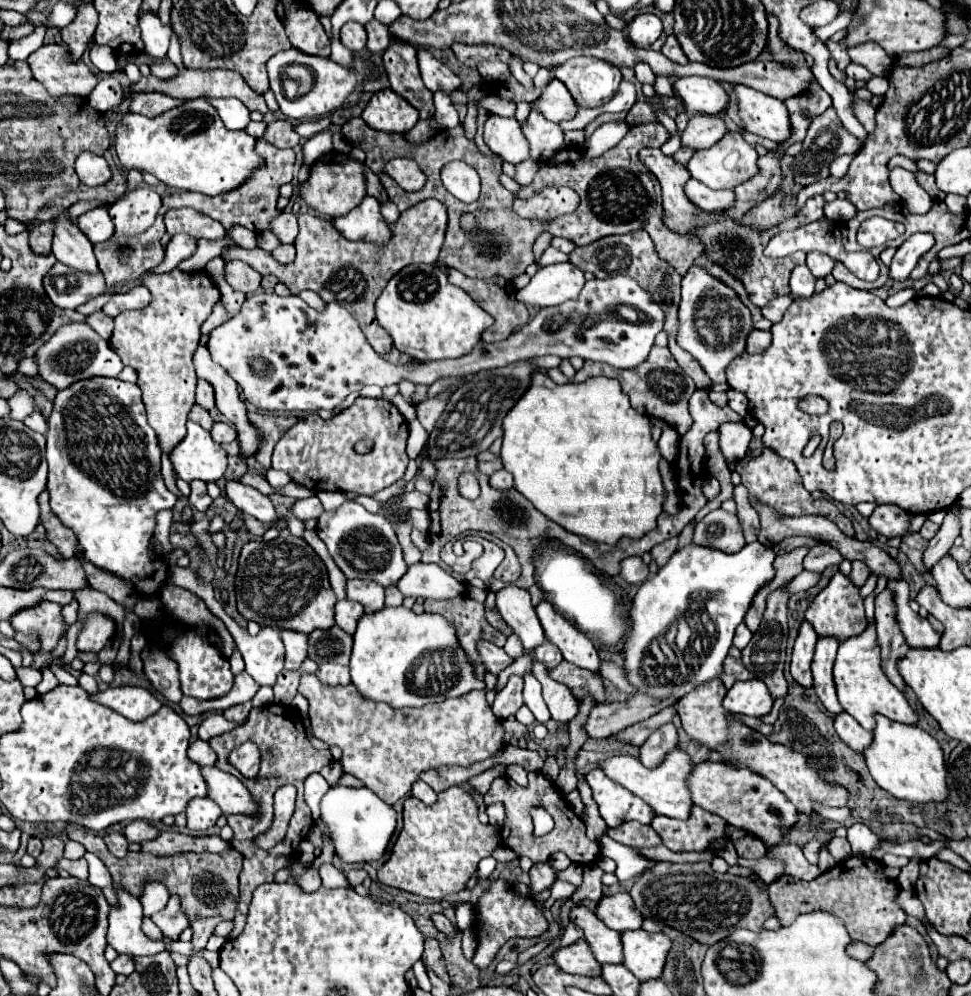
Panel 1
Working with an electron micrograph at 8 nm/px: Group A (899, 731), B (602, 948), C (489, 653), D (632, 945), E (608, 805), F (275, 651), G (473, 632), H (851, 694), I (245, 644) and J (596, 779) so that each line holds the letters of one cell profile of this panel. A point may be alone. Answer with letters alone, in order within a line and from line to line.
A
B
C
D
E J
F I
G
H

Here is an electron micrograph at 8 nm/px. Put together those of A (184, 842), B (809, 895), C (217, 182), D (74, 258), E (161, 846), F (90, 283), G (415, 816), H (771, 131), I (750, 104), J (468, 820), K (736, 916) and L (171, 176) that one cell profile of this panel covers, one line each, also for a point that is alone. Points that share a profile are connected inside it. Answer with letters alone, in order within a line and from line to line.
A E
B
C L
D
F
G J
H I
K

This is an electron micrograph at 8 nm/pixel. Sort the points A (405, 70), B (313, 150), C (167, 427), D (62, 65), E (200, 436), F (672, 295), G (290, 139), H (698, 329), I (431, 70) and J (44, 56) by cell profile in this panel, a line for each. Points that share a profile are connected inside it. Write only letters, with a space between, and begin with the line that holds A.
A
B
C
D J
E
F
G
H
I

